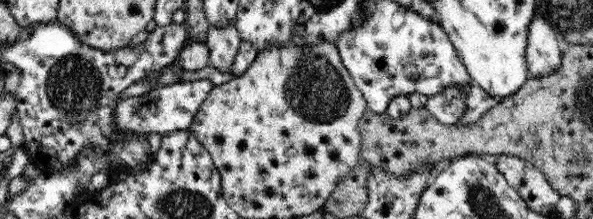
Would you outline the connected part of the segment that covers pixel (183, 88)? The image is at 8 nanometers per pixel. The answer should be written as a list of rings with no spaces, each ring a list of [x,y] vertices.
[[[199,79],[190,82],[174,83],[162,88],[155,88],[142,97],[124,98],[113,113],[116,128],[126,134],[138,134],[149,137],[156,133],[162,138],[176,131],[189,130],[196,111],[215,87],[210,79]]]

